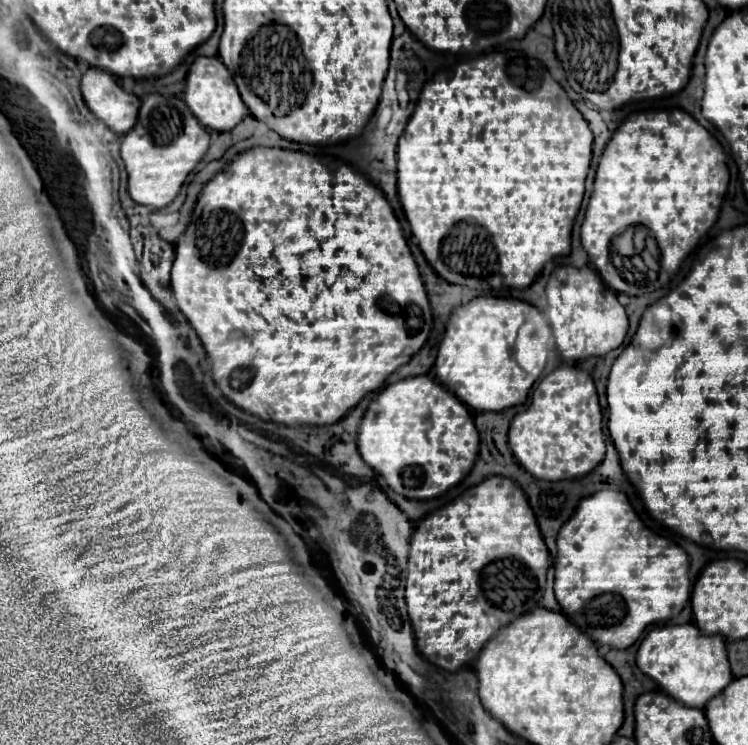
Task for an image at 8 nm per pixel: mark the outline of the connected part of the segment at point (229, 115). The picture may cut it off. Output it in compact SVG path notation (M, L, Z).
M198 57L190 73L186 77L186 91L184 91L184 101L188 103L190 111L196 115L196 119L214 131L230 131L234 129L246 115L246 105L240 99L240 93L236 89L236 83L230 75L230 71L224 67L218 57Z

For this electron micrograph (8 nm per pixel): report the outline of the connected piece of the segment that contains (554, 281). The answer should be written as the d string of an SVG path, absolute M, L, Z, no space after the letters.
M572 265L556 267L548 279L546 285L546 297L548 297L548 309L550 309L550 325L556 339L556 347L564 359L588 359L592 355L606 355L608 351L622 345L626 331L628 331L628 317L624 307L618 303L616 295L608 285L596 275L596 269L582 267L576 269Z

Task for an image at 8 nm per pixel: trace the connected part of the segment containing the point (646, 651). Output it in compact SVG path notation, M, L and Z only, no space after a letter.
M694 623L654 627L642 639L636 663L646 675L656 679L670 697L688 707L704 709L706 703L732 681L724 637L704 635Z

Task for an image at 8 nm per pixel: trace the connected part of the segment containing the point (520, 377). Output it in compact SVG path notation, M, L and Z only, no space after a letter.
M476 297L470 303L456 307L446 323L444 339L438 347L438 357L434 363L438 381L474 411L502 411L506 407L524 403L528 399L530 387L534 385L538 377L538 375L530 375L522 371L514 359L514 339L518 335L520 325L526 319L528 319L528 305L518 299Z

